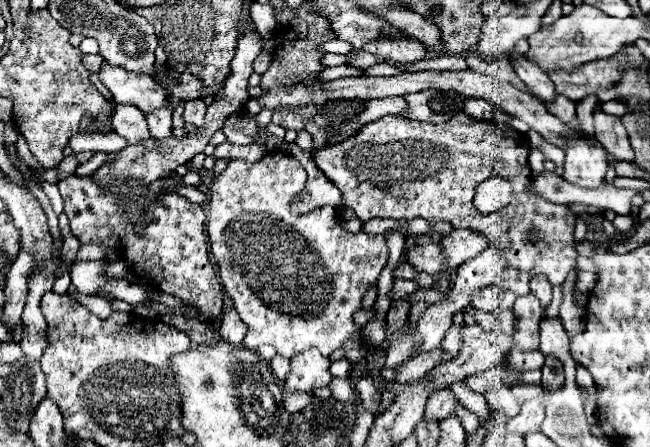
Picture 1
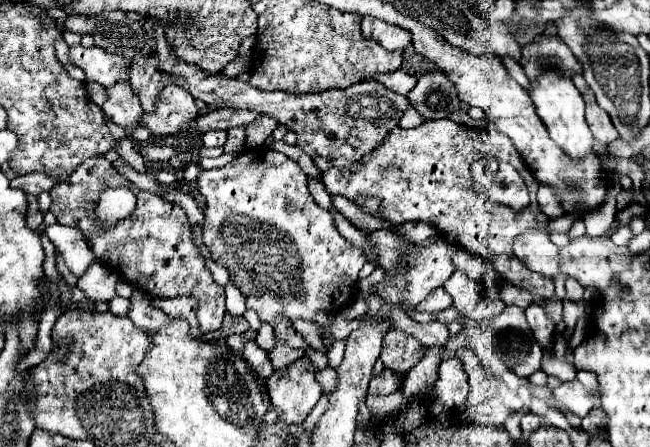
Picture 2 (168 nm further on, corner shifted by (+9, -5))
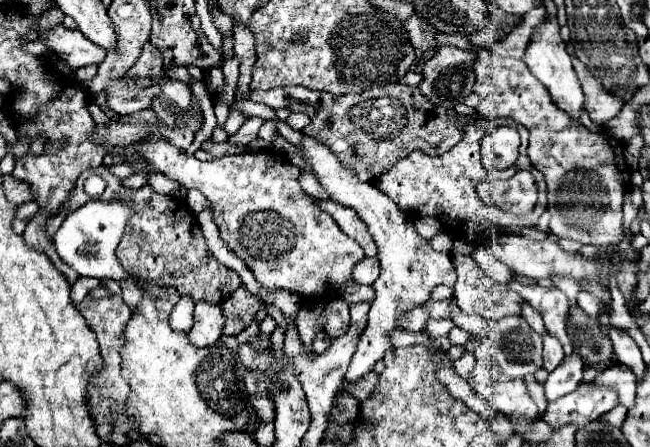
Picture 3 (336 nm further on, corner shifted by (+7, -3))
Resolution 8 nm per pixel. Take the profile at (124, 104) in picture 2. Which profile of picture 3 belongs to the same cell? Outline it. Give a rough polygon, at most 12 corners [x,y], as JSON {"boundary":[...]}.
{"boundary":[[149,41],[143,53],[129,69],[129,77],[139,79],[143,87],[145,79],[163,69],[163,55]]}

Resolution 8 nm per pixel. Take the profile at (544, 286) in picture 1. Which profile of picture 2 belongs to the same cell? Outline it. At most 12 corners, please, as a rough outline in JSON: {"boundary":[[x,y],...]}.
{"boundary":[[543,305],[525,309],[529,327],[541,345],[553,339],[555,323]]}

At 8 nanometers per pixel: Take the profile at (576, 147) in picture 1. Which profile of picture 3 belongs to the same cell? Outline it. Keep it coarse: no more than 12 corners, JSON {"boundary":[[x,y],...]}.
{"boundary":[[557,13],[533,29],[523,61],[573,117],[583,111],[579,79]]}

